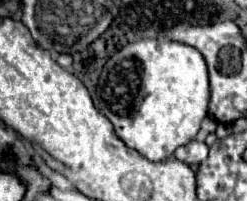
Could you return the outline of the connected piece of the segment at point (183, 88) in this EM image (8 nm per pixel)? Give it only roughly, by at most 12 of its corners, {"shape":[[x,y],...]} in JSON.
{"shape":[[127,44],[99,76],[115,134],[151,162],[207,116],[203,56]]}

